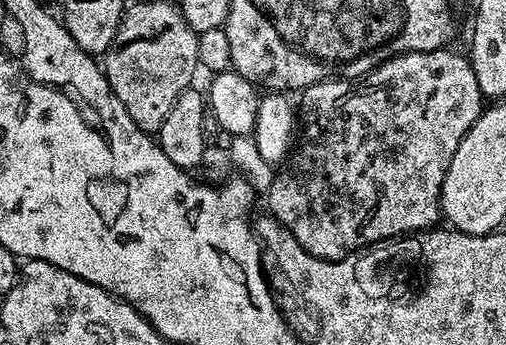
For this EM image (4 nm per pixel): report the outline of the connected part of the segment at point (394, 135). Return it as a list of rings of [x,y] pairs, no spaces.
[[[452,49],[438,51],[406,51],[392,59],[387,59],[381,66],[374,67],[368,75],[360,75],[358,79],[326,79],[304,87],[297,99],[297,119],[301,124],[301,134],[297,146],[288,154],[285,162],[276,170],[271,188],[265,192],[266,210],[275,216],[293,237],[313,257],[322,259],[345,259],[374,244],[396,237],[407,237],[412,233],[422,233],[440,222],[441,208],[439,199],[443,196],[445,173],[449,169],[449,161],[453,161],[453,153],[457,153],[457,145],[469,133],[469,129],[483,112],[485,96],[477,85],[477,73],[473,73],[471,60],[466,54],[458,55]]]

